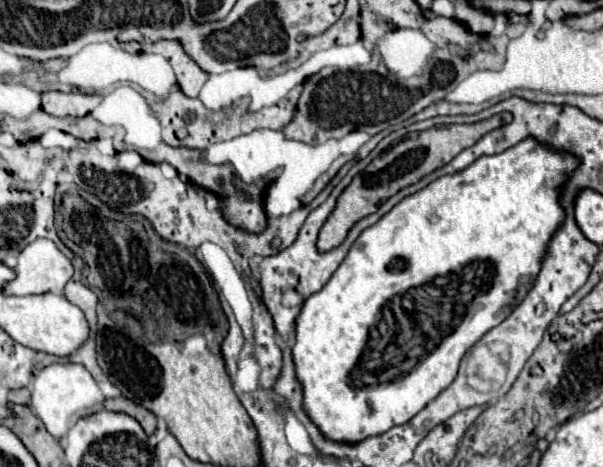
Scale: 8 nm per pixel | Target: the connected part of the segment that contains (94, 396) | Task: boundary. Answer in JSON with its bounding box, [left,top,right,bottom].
[32,364,106,442]

